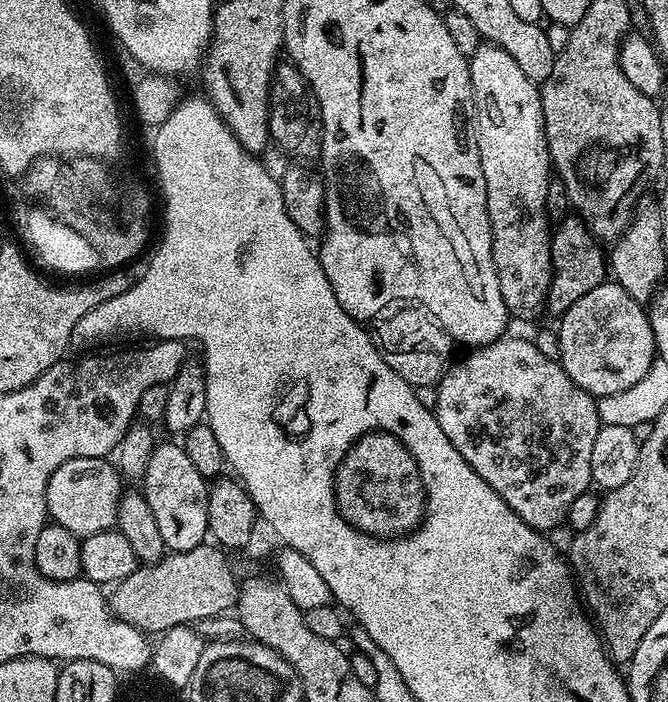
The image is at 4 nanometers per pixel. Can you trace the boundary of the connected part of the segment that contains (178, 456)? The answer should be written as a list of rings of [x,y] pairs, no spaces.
[[[162,442],[155,445],[142,479],[142,491],[150,510],[154,510],[154,519],[158,522],[158,530],[162,533],[162,542],[168,552],[194,550],[194,546],[205,543],[209,535],[209,487],[209,481],[198,474],[183,446]]]

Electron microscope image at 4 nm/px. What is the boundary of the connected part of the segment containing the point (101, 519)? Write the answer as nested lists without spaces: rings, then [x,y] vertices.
[[[70,458],[54,470],[46,486],[49,517],[78,538],[116,528],[116,511],[122,495],[122,476],[111,459]]]

